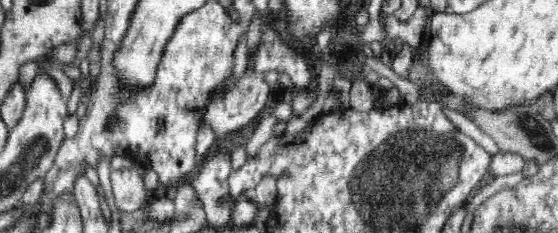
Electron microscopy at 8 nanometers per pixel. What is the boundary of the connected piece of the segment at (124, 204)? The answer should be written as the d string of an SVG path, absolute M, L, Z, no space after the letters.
M112 169L110 173L111 186L115 204L122 213L134 212L147 205L149 198L144 180L137 169Z

